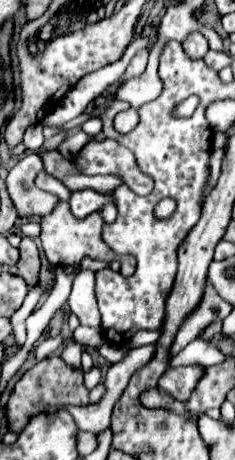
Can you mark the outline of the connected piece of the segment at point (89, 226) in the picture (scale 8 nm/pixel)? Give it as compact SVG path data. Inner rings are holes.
M59 202L57 208L49 216L41 218L41 244L43 244L47 260L55 266L57 264L79 264L83 256L91 256L91 258L97 258L97 260L103 260L103 262L119 260L120 272L125 276L133 274L135 272L135 258L133 256L127 256L127 258L123 256L121 258L111 248L107 248L107 244L103 242L103 236L101 236L103 224L105 224L105 220L103 220L101 212L93 212L87 218L79 220L69 210L67 202Z

